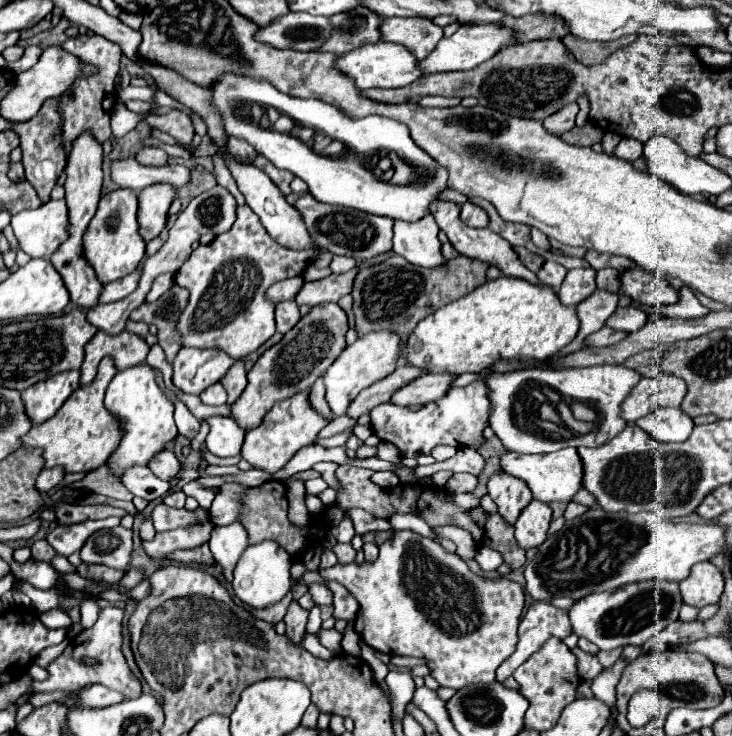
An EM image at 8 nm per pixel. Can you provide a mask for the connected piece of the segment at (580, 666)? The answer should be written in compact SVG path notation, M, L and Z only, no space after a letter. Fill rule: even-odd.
M573 648L573 654L577 656L577 670L585 680L593 680L603 672L603 666L599 664L597 656L591 656L589 652L583 652L581 648Z

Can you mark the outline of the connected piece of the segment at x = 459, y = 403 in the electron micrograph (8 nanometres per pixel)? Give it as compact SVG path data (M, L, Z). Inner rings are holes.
M471 382L463 388L451 388L441 400L429 402L417 410L381 404L371 410L371 426L373 432L385 440L395 444L403 456L415 458L419 452L431 454L437 444L451 446L475 446L483 438L483 428L489 424L489 400L487 388L483 382Z

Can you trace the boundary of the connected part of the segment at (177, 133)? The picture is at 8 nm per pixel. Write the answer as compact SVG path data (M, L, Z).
M171 110L171 112L163 112L163 114L147 114L143 118L143 122L149 124L151 128L167 132L169 136L173 136L175 140L179 140L183 144L191 144L193 136L195 136L189 116L181 110Z

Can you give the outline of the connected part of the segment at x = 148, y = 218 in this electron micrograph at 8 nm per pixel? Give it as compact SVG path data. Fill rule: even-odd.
M155 184L139 192L139 234L145 242L151 242L161 234L167 224L167 210L175 198L175 188L167 184Z

